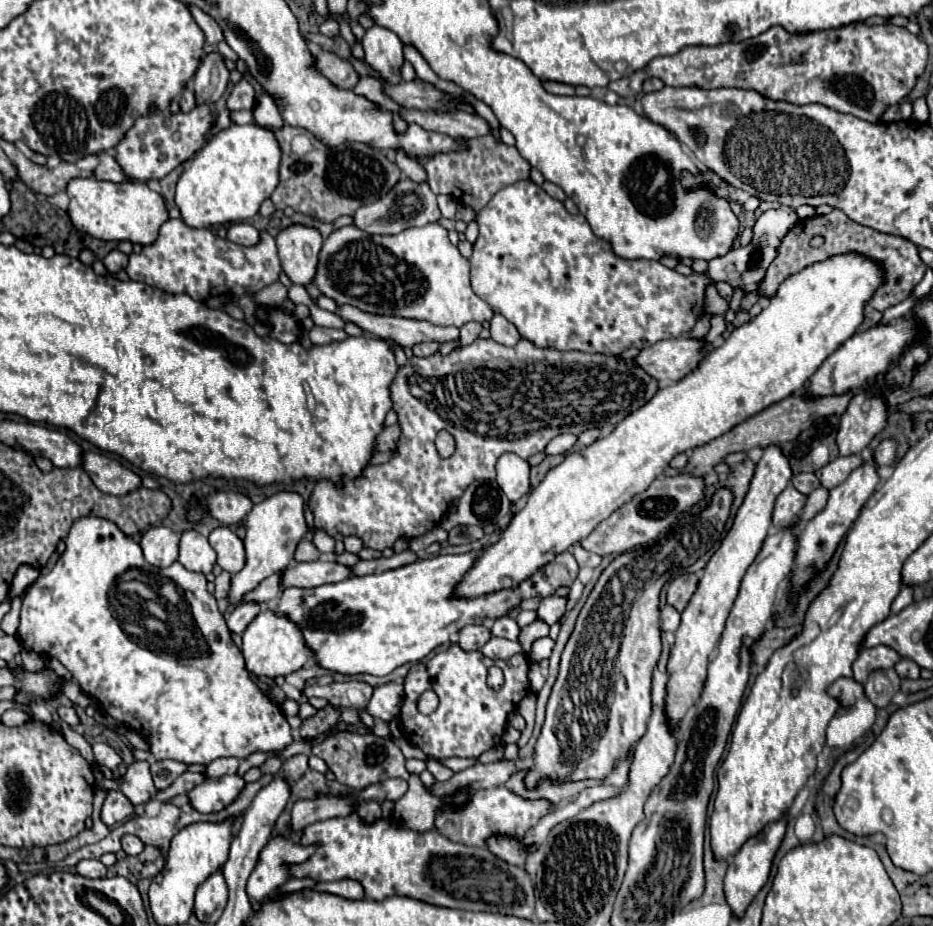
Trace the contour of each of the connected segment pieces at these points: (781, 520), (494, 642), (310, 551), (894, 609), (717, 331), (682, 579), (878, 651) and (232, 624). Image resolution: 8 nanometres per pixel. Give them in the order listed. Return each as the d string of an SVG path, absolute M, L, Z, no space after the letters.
M791 485L779 493L777 501L775 501L775 511L773 511L773 525L779 527L787 527L793 523L793 519L801 513L805 505L805 495L801 495L797 489L793 489Z
M491 637L491 639L483 645L483 649L481 649L481 653L483 653L485 657L493 659L493 661L509 659L509 657L513 657L513 655L519 653L519 651L521 651L521 645L519 645L517 641L509 641L509 639L501 639L501 637Z
M303 539L299 545L297 545L297 551L295 551L295 561L317 561L319 559L319 551L317 547L309 541L309 539Z
M905 585L905 587L899 591L899 595L895 597L895 601L893 601L893 605L891 605L891 613L899 613L903 607L907 607L907 605L911 605L911 603L913 603L913 587Z
M713 315L713 319L711 319L711 329L709 329L709 333L703 337L703 341L705 341L705 343L715 343L715 339L723 335L725 327L727 327L725 317L723 317L723 315Z
M679 575L677 579L673 579L673 583L667 589L667 603L681 613L689 603L689 599L693 597L695 589L697 589L695 575Z
M885 645L861 649L859 657L853 663L853 679L865 683L869 673L873 673L873 669L891 669L899 659L901 659L899 653Z
M239 603L237 609L227 615L229 631L241 635L245 631L245 627L257 617L259 611L261 611L261 607L257 603Z

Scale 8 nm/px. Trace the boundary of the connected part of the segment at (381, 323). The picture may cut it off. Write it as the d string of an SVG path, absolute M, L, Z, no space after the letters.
M325 295L319 297L317 305L321 309L327 309L327 311L333 311L333 313L341 315L345 321L357 323L361 329L369 331L375 337L389 337L403 347L413 347L413 345L425 343L425 341L447 343L447 341L459 339L459 329L455 326L442 327L441 325L433 325L429 321L371 315L371 313L363 313L363 311L351 307L351 305L337 307L335 301L325 297Z

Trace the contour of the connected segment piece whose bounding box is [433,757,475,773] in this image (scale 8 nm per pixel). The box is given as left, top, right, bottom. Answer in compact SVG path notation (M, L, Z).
M451 757L451 759L433 759L433 761L439 761L439 763L443 763L445 767L449 767L451 771L455 771L455 773L459 773L459 771L463 771L463 769L467 769L467 767L471 767L475 761L473 759L459 759L459 757Z

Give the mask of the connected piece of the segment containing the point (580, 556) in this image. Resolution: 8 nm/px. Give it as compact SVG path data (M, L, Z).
M575 545L573 555L575 555L579 567L599 567L599 563L601 563L601 557L597 553L589 553L581 545Z

